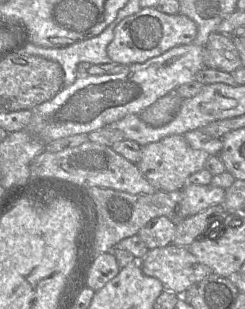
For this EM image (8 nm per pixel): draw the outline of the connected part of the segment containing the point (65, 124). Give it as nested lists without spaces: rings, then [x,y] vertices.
[[[191,43],[173,47],[144,63],[129,65],[122,73],[81,75],[52,99],[31,109],[32,117],[26,131],[49,143],[67,136],[89,134],[127,115],[140,115],[159,98],[181,85],[195,81],[197,73],[205,67],[204,51],[205,47]]]

